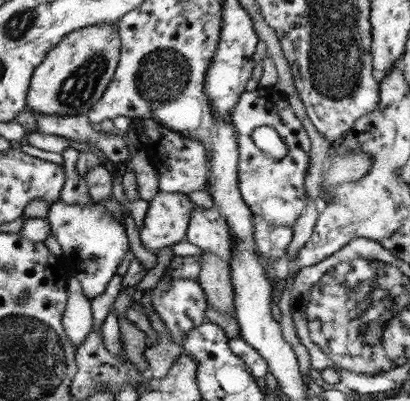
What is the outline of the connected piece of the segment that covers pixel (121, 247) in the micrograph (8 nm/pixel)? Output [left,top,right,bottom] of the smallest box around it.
[48,201,129,300]

